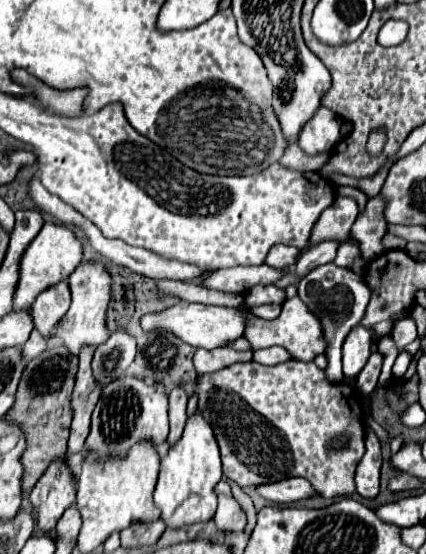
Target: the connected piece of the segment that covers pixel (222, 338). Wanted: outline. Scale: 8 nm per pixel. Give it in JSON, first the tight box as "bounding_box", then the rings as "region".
{"bounding_box":[141,303,247,349],"region":[[[179,303],[163,313],[149,313],[141,319],[141,327],[145,331],[151,329],[167,329],[173,335],[177,335],[181,341],[193,345],[193,347],[201,347],[201,349],[217,349],[217,347],[225,347],[227,343],[243,337],[245,329],[247,329],[247,317],[237,311],[237,309],[229,309],[229,307],[215,307],[215,305],[201,305],[201,303]]]}

